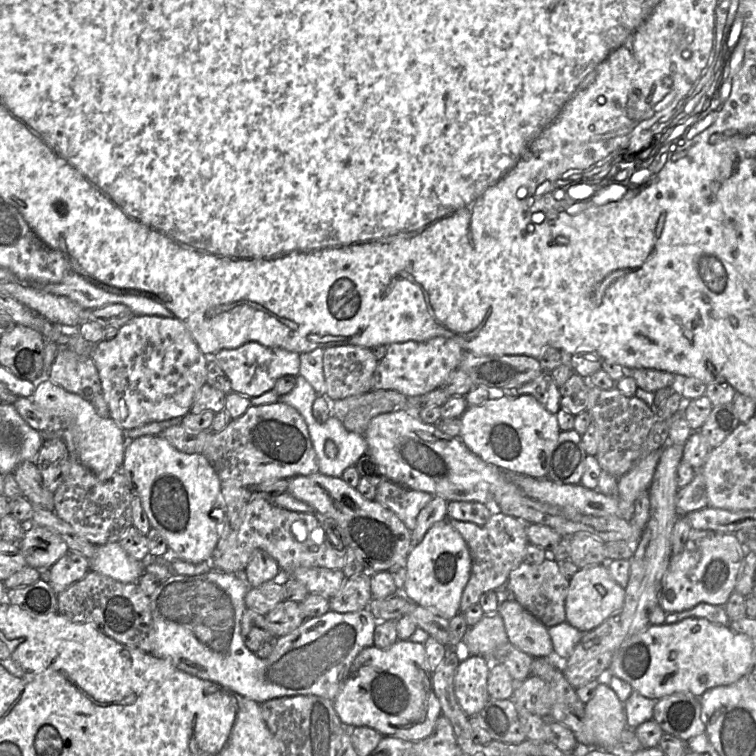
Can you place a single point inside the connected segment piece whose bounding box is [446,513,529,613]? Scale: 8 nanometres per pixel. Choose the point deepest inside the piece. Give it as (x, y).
(496, 548)

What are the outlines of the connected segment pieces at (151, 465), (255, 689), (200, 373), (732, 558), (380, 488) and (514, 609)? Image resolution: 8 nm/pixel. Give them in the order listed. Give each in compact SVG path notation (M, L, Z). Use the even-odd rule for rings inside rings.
M143 435L127 443L122 471L133 492L140 497L151 527L158 530L166 540L171 556L195 564L210 561L221 527L210 512L219 508L226 513L226 504L221 494L221 481L208 459L202 453L179 451L161 435Z
M212 569L206 573L198 575L181 575L171 573L168 578L163 580L150 595L150 609L152 614L153 626L155 630L154 649L152 654L167 659L176 668L184 671L190 675L196 676L203 680L209 680L215 682L227 689L230 689L248 699L252 699L255 702L261 704L264 701L279 698L283 696L297 696L297 695L315 695L326 698L333 701L340 692L344 681L349 673L350 666L356 656L366 647L373 645L373 634L377 624L377 620L373 617L371 612L367 609L361 609L355 612L339 613L329 610L327 613L314 618L306 619L298 628L294 631L274 639L274 647L266 659L259 658L255 653L250 651L245 645L241 637L241 620L243 613L246 610L245 595L250 589L249 584L244 578L244 574L229 574L224 573L217 569Z
M134 316L120 327L114 338L93 345L91 358L99 373L110 418L124 431L150 422L183 418L191 410L197 393L207 381L209 357L202 353L184 324L174 317Z
M692 530L683 551L671 556L662 580L659 606L667 614L689 610L699 603L725 606L735 591L746 552L738 535Z
M386 480L376 486L374 501L392 511L411 532L420 511L432 498L426 492L410 490Z
M516 600L499 604L497 613L502 617L509 643L532 657L547 657L553 653L553 645L548 628L525 610Z

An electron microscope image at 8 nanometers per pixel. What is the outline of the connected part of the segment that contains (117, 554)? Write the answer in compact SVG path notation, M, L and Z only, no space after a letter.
M119 542L96 546L89 562L91 571L123 583L137 582L145 572L142 561L128 555Z

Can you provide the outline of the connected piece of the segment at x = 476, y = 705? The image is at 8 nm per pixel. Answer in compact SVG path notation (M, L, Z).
M478 655L461 660L454 675L454 693L458 704L468 716L477 715L490 698L487 678L491 663Z

